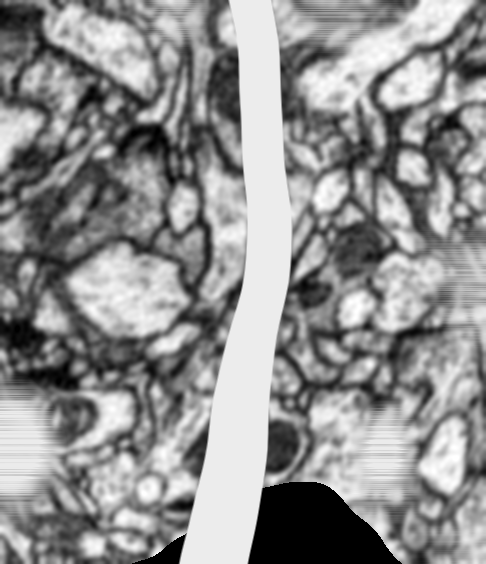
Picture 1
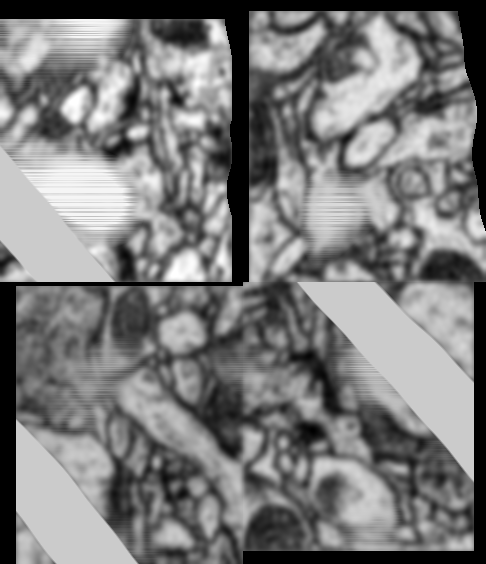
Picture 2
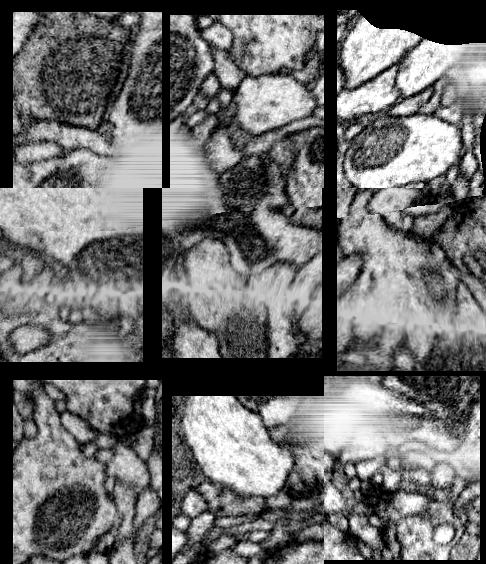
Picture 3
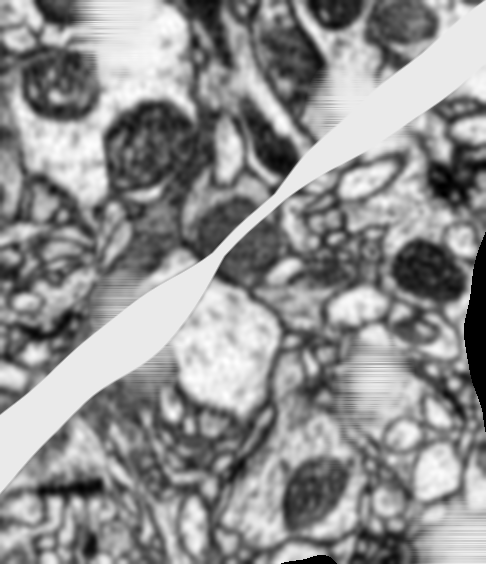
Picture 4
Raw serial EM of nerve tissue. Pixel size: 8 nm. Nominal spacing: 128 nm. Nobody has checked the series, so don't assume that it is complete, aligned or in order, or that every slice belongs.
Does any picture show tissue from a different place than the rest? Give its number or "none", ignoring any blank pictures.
none

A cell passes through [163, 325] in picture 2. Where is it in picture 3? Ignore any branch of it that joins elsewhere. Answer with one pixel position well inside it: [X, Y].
[270, 102]

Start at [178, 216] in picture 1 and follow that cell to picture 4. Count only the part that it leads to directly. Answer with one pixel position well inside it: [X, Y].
[229, 153]

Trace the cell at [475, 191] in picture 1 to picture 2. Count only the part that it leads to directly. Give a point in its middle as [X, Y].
[402, 238]

